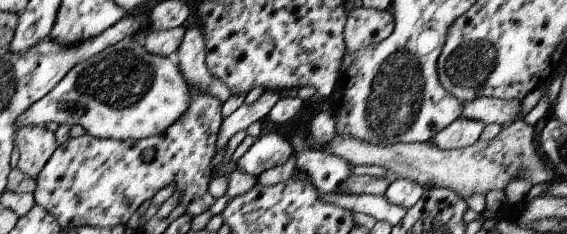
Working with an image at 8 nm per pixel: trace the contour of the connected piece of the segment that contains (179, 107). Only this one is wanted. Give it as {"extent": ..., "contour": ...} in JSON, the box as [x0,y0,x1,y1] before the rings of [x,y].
{"extent":[16,37,190,141],"contour":[[[126,37],[92,57],[76,63],[54,90],[22,113],[17,120],[16,131],[26,125],[58,123],[58,125],[82,125],[86,129],[86,134],[100,139],[140,141],[147,137],[156,137],[164,133],[167,127],[172,127],[190,107],[190,88],[178,67],[176,55],[177,52],[166,57],[148,53],[143,45],[136,43],[131,37]]]}

